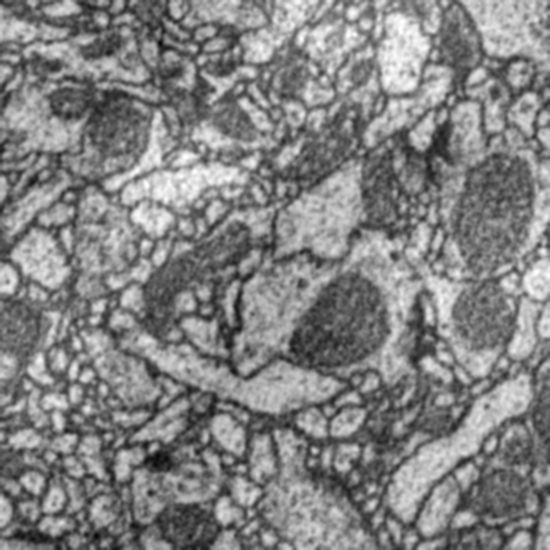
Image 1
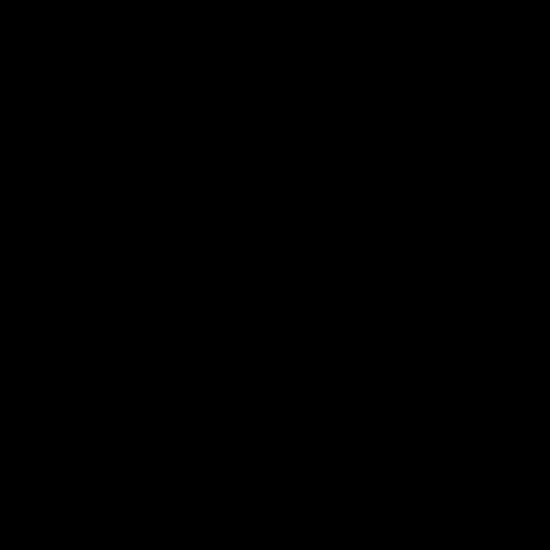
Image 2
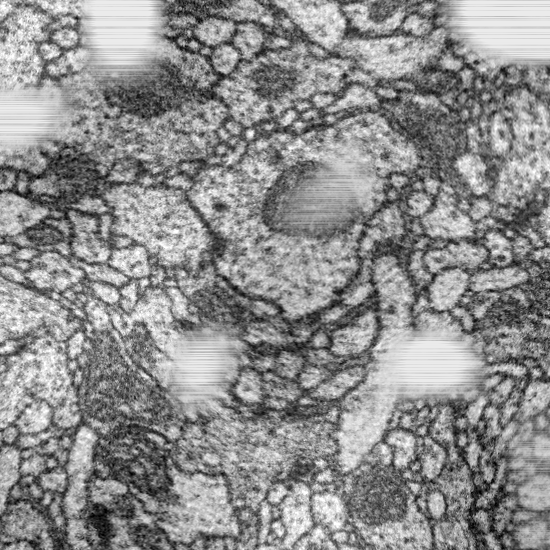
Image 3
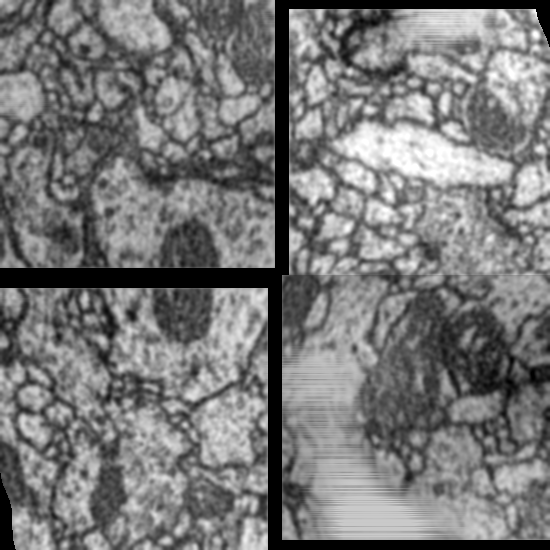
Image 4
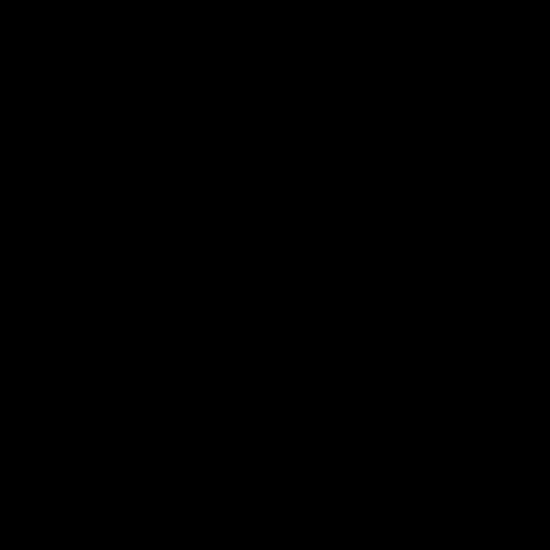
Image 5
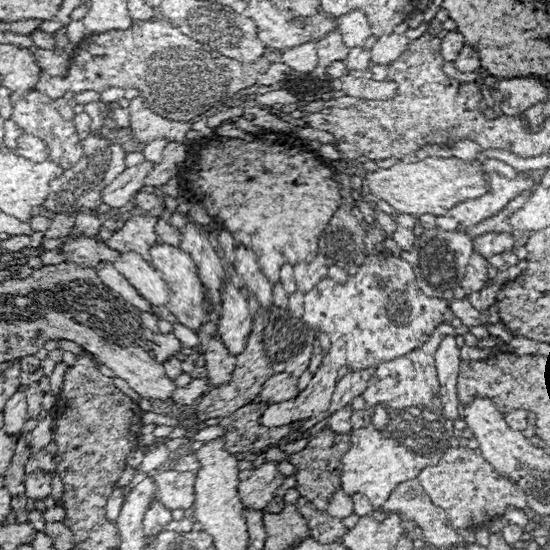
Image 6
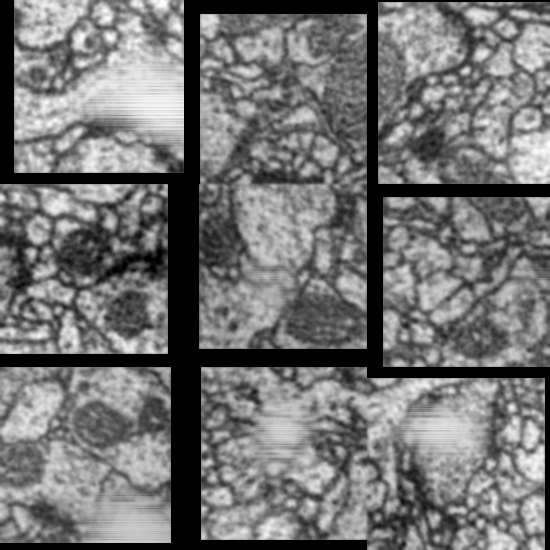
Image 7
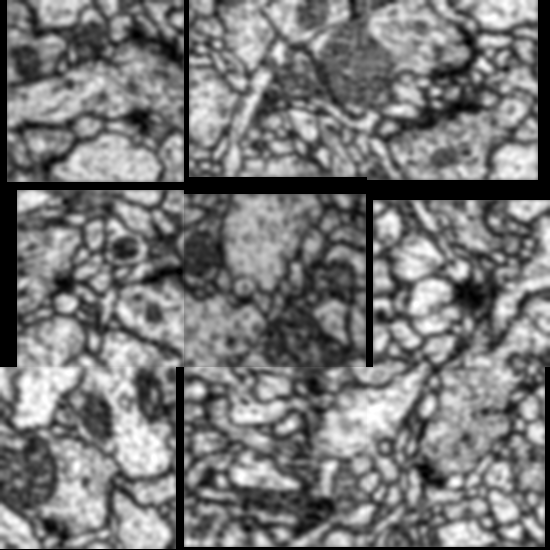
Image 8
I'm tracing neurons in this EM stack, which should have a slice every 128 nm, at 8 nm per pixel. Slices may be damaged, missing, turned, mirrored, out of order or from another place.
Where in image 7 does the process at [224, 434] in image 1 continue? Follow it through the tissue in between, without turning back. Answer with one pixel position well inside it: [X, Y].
[433, 292]

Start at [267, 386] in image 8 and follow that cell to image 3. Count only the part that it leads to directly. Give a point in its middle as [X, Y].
[315, 375]

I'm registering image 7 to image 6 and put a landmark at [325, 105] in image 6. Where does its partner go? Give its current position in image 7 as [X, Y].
[237, 111]

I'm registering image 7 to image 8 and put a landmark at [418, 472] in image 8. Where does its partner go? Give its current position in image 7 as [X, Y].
[413, 489]

